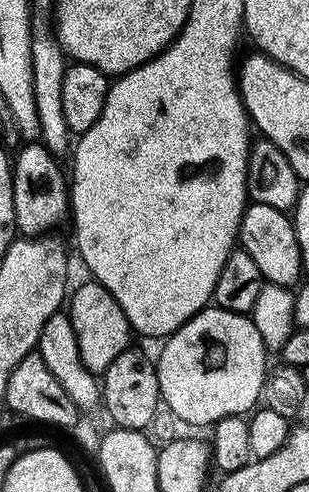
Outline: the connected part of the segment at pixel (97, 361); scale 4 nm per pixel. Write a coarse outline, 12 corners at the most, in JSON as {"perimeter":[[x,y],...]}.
{"perimeter":[[86,280],[68,298],[84,368],[100,376],[131,349],[116,296]]}

